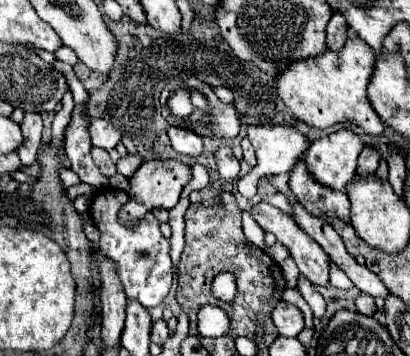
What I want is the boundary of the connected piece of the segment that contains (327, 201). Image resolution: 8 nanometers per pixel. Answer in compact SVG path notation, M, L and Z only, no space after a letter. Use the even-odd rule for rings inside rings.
M300 158L290 170L290 188L294 190L294 194L298 194L298 202L302 202L302 206L306 206L306 210L310 210L314 216L324 220L328 216L348 218L350 216L348 196L340 190L322 186L306 168L308 166L304 158Z

